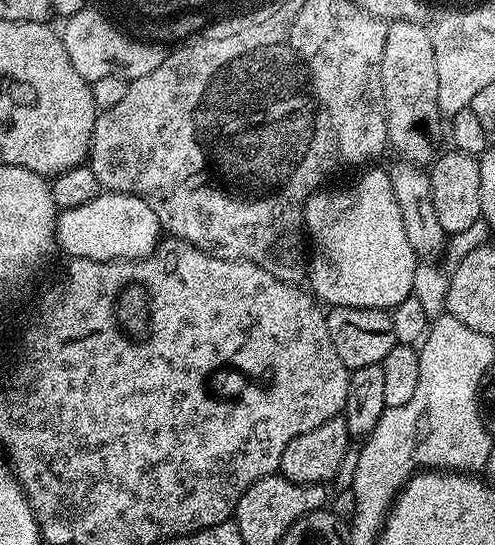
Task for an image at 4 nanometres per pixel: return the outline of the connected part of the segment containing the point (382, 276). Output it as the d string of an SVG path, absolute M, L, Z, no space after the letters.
M362 169L357 182L346 190L322 188L305 202L305 229L311 243L307 282L312 293L330 307L392 311L413 292L419 259L403 232L388 169L373 169Z

